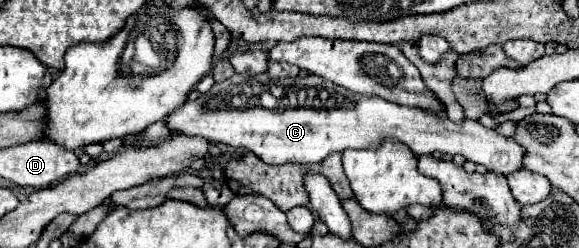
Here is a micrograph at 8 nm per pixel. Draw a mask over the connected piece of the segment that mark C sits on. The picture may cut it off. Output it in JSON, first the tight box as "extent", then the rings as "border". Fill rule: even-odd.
{"extent":[166,75,524,175],"border":[[[232,75],[222,83],[214,83],[214,87],[208,93],[198,95],[198,99],[186,101],[182,109],[166,119],[166,127],[172,133],[248,149],[268,165],[320,163],[330,153],[380,147],[386,139],[400,141],[414,155],[430,155],[434,151],[440,151],[442,155],[462,155],[500,175],[520,169],[524,157],[524,149],[514,143],[514,139],[502,137],[494,129],[484,129],[478,121],[466,119],[462,125],[456,125],[450,119],[438,121],[422,109],[394,105],[380,97],[358,97],[332,81],[322,81],[314,75],[284,79]],[[274,87],[280,87],[280,97],[276,97],[276,103],[268,105],[264,103],[264,97],[270,95]]]}

